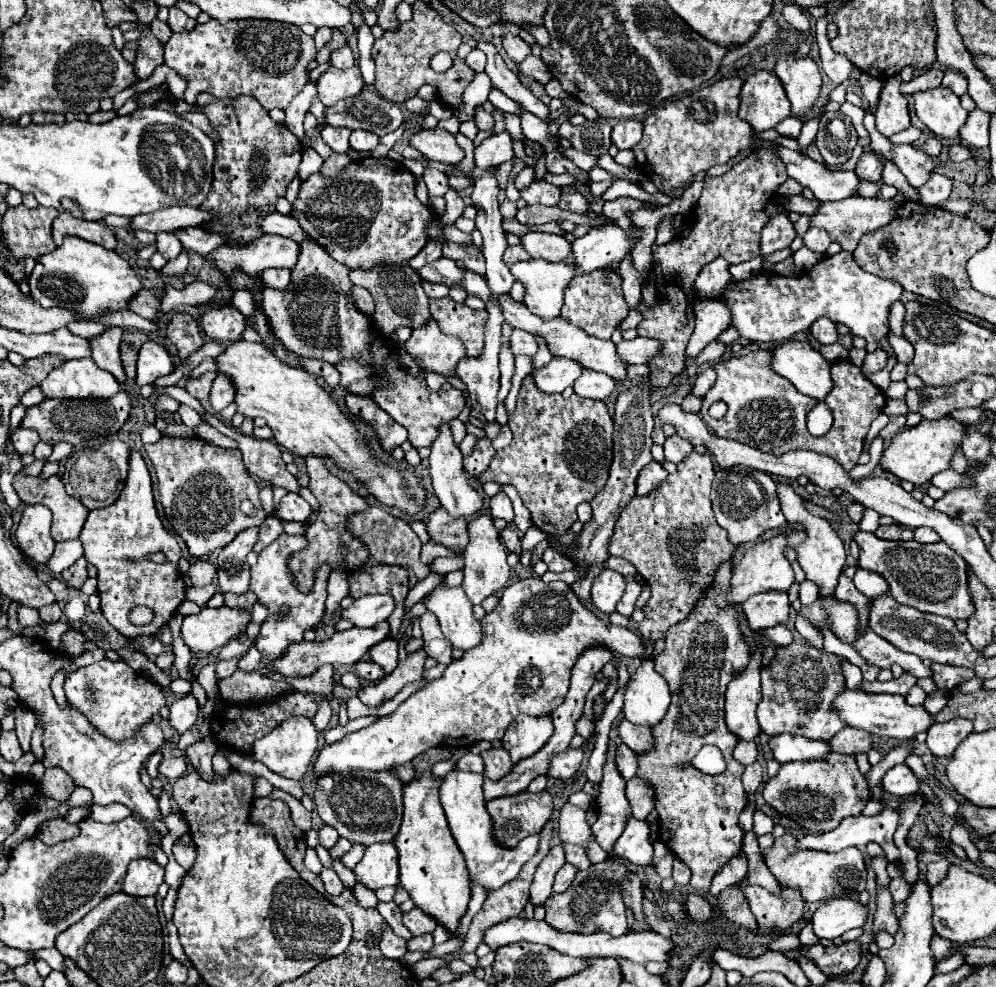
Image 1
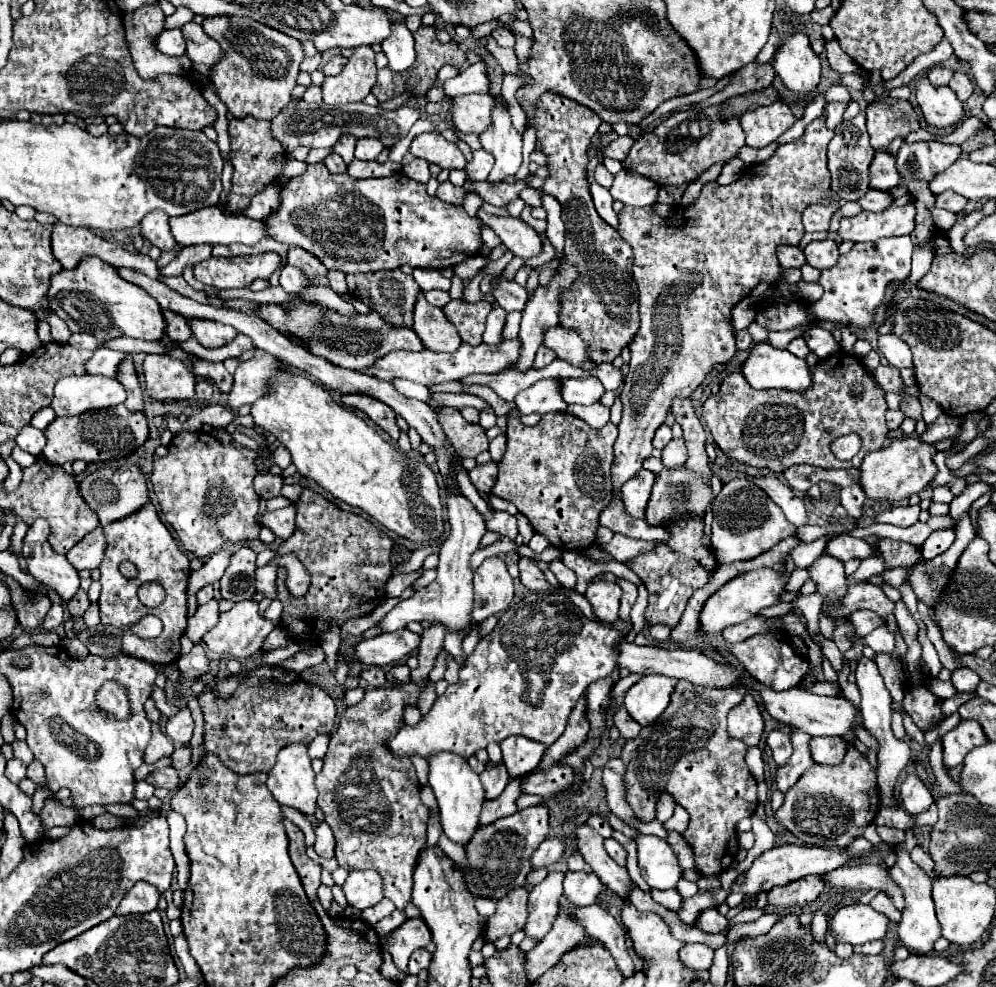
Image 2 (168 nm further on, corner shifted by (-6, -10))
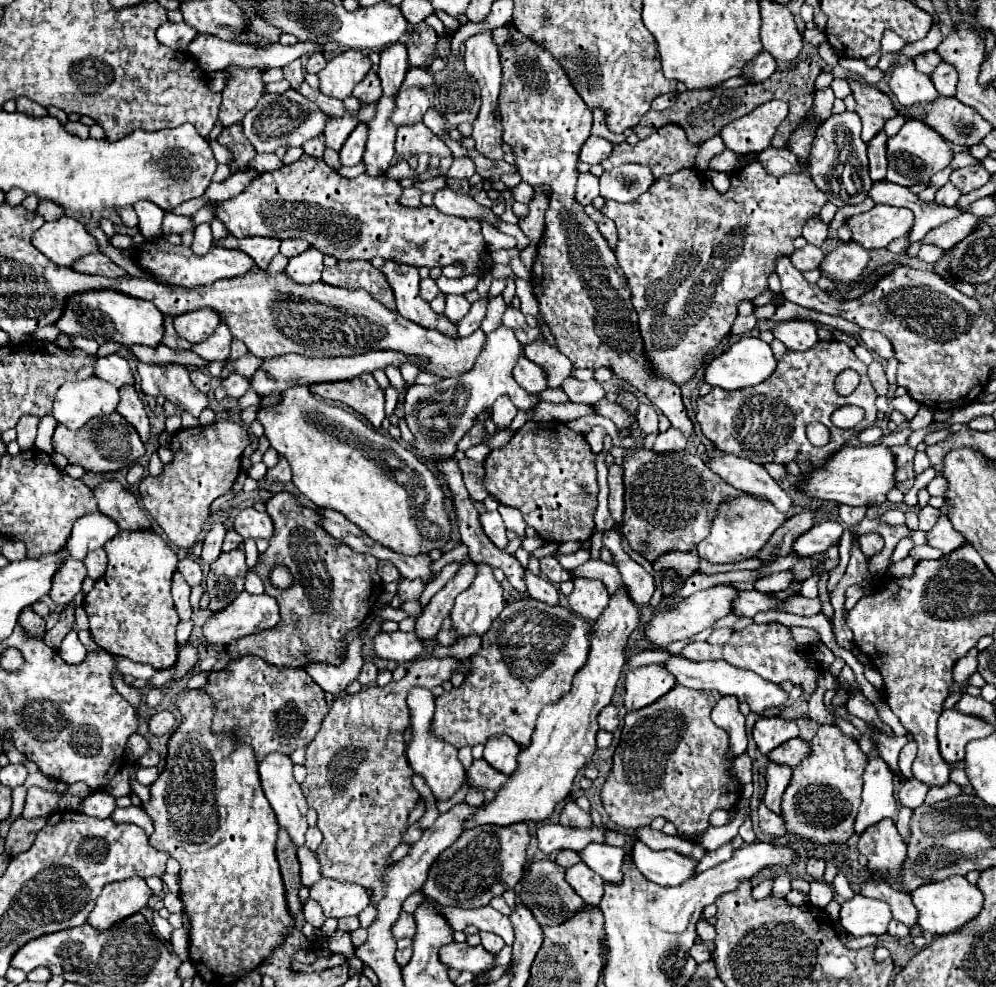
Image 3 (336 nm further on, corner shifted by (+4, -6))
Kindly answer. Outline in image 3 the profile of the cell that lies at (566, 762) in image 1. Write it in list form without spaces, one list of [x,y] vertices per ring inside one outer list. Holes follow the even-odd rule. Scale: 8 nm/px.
[[[473,760],[471,768],[467,768],[465,772],[465,782],[471,788],[479,788],[479,790],[499,790],[509,776],[503,776],[501,772],[497,772],[495,768],[491,768],[489,764],[485,764],[485,760]]]

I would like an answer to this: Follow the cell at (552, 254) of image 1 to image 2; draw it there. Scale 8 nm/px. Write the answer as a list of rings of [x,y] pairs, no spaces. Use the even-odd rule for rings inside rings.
[[[479,210],[479,218],[497,232],[501,242],[515,256],[529,260],[529,258],[535,258],[543,252],[543,244],[541,244],[539,234],[529,224],[525,224],[521,218],[495,216],[495,214],[487,214],[483,210]]]

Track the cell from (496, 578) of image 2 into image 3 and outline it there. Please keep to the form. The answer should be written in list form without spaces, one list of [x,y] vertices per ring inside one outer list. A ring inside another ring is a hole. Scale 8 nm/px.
[[[487,564],[477,566],[477,578],[473,584],[455,598],[451,610],[453,630],[457,638],[463,636],[483,636],[489,632],[493,620],[505,608],[503,588],[493,578],[493,568]]]

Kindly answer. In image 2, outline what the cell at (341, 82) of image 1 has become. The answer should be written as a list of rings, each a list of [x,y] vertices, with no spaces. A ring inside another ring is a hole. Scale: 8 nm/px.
[[[367,46],[353,50],[349,64],[339,76],[327,76],[321,84],[325,104],[349,104],[361,102],[373,88],[377,78],[375,52]]]

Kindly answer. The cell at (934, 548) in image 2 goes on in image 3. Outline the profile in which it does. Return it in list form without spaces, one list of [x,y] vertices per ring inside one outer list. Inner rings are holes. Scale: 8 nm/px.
[[[945,514],[939,516],[939,522],[927,532],[927,538],[929,538],[929,544],[935,546],[935,548],[941,548],[945,554],[949,552],[955,552],[957,548],[965,546],[965,536],[961,536],[947,520]]]

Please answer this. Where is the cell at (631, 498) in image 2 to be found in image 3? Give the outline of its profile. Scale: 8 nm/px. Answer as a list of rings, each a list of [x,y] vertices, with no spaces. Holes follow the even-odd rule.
[[[609,466],[609,512],[615,522],[623,518],[623,468]]]

